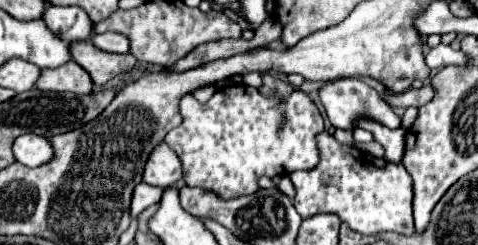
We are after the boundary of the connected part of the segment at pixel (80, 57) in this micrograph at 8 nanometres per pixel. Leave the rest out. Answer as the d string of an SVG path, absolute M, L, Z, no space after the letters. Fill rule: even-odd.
M79 40L69 44L69 52L73 62L85 68L95 86L103 86L113 76L129 72L135 66L135 58L131 54L107 54L91 44L91 40Z

